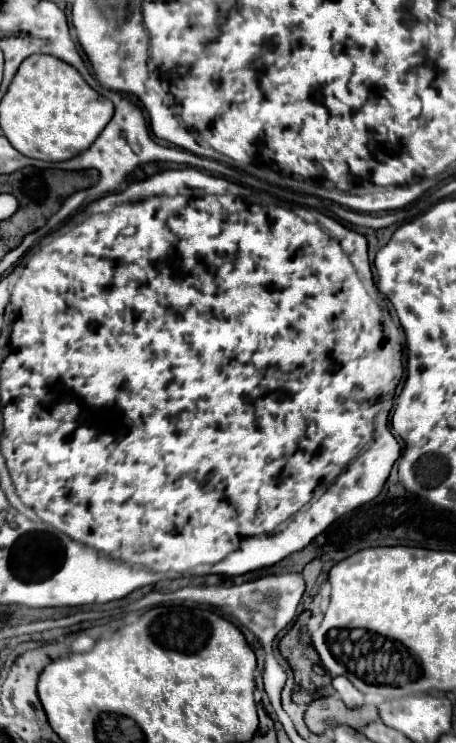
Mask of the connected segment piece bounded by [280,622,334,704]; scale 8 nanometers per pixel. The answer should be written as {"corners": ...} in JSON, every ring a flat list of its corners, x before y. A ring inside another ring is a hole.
{"corners":[[294,622,294,626,286,632,286,636,280,640,280,654,294,670,294,702,310,704,312,700,334,694,332,676,322,666,304,622]]}

